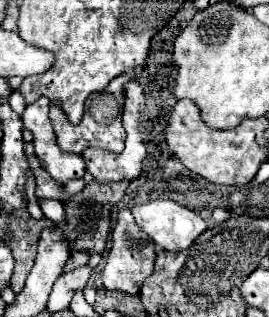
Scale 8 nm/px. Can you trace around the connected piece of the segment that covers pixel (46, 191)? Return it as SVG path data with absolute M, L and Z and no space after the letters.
M26 144L24 146L24 152L26 152L26 158L28 158L28 166L30 166L30 170L36 176L36 196L38 198L56 198L60 202L68 200L70 196L64 194L62 186L58 182L54 182L52 176L44 168L40 168L38 158L34 156L34 146L32 144Z

